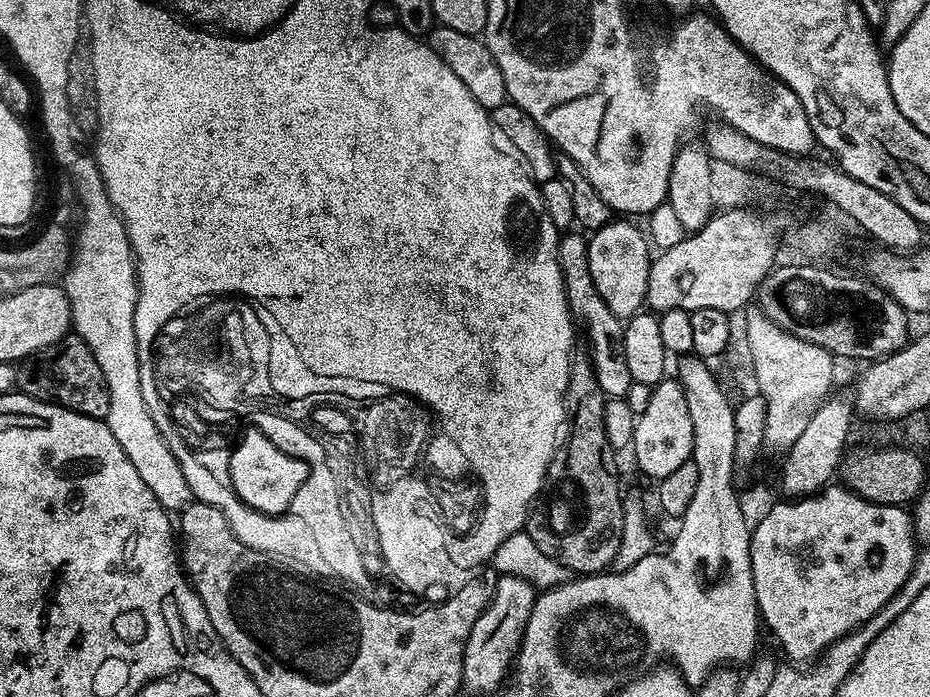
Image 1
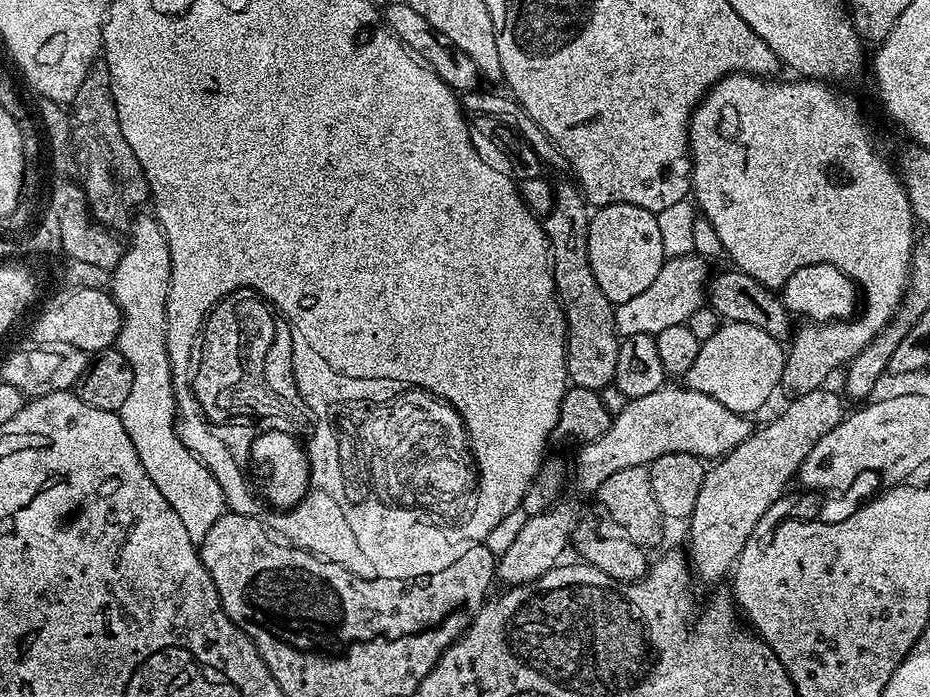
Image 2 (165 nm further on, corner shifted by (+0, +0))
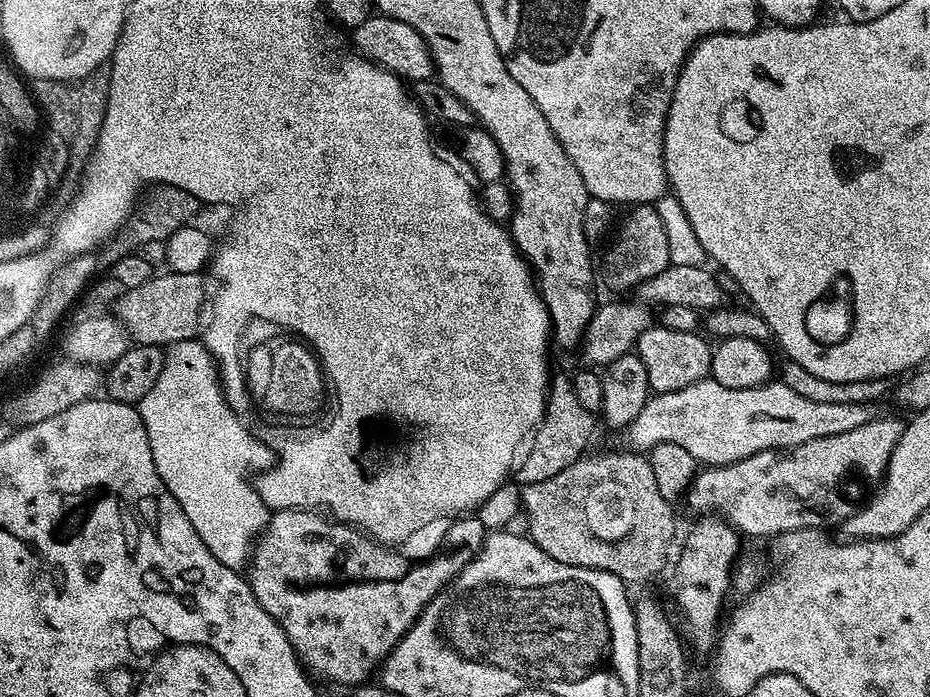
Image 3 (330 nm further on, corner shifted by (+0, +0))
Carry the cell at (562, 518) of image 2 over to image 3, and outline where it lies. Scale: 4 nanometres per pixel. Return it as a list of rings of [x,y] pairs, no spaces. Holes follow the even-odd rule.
[[[705,378],[690,386],[682,386],[682,390],[649,395],[646,406],[642,406],[642,414],[628,425],[626,435],[632,439],[633,449],[650,450],[662,442],[674,442],[674,446],[683,446],[701,465],[715,466],[742,462],[742,458],[750,458],[759,452],[787,450],[830,434],[846,434],[846,430],[854,430],[854,426],[870,422],[874,418],[872,410],[867,404],[854,402],[810,402],[810,398],[794,394],[790,386],[779,382],[767,382],[752,389],[731,389]]]

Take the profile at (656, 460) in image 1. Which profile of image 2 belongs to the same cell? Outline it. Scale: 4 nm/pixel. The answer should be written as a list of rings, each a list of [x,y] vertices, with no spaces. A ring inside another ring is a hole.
[[[727,321],[713,337],[701,341],[698,357],[684,382],[688,388],[714,397],[734,413],[752,416],[779,389],[785,358],[783,343],[758,326]]]

